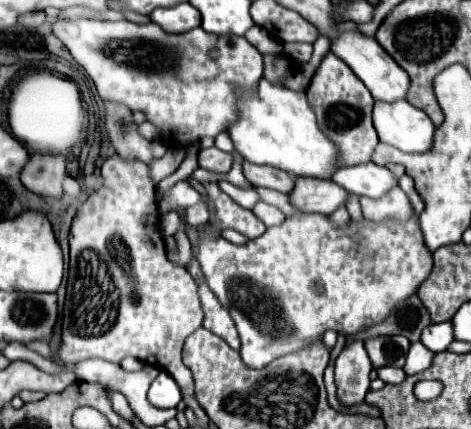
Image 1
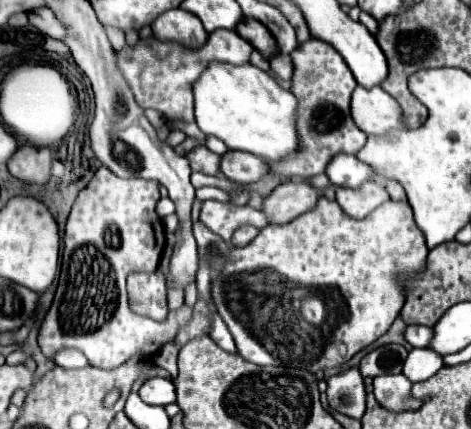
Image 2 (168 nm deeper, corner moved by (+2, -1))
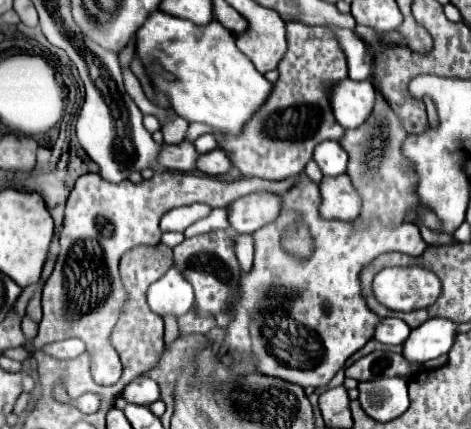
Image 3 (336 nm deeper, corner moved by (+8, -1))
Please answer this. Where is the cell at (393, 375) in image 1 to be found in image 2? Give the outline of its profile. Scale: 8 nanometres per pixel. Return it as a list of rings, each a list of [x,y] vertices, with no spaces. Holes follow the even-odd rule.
[[[384,374],[374,378],[374,396],[388,410],[408,410],[418,406],[408,406],[412,382],[404,374]]]

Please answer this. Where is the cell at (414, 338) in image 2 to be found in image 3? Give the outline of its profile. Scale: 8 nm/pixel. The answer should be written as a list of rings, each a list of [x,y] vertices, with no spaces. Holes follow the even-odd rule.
[[[384,318],[382,322],[376,324],[372,338],[382,344],[402,344],[408,338],[408,334],[410,328],[400,318]]]

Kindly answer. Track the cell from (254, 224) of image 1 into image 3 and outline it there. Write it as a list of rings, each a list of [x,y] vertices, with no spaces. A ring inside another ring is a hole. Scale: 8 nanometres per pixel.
[[[234,234],[234,242],[236,242],[238,262],[240,262],[242,270],[248,272],[252,268],[252,258],[254,258],[254,242],[252,242],[252,236],[248,236],[248,234]]]

